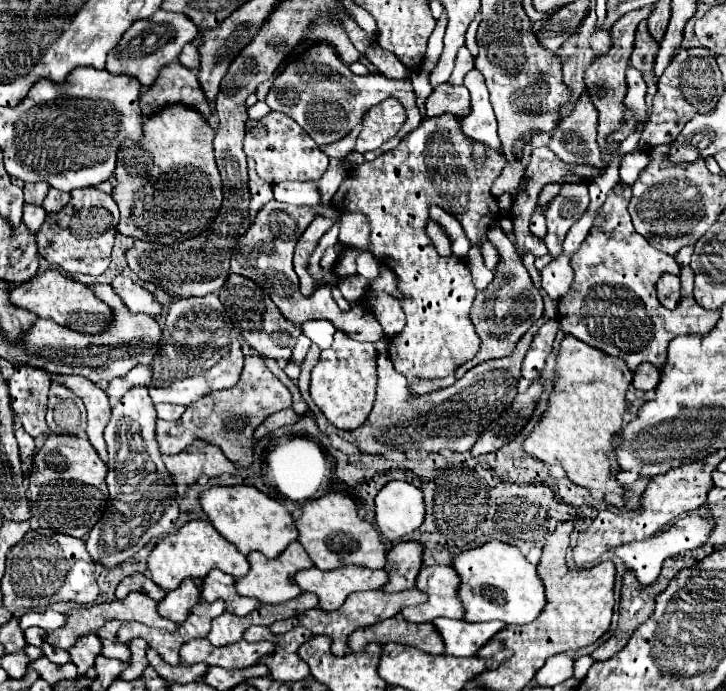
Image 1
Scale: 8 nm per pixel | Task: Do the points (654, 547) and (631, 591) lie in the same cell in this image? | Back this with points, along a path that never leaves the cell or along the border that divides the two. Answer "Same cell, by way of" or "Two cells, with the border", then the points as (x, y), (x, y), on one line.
Two cells, with the border (628, 571), (632, 571), (636, 576), (637, 582), (645, 586), (652, 586), (659, 579), (664, 561), (667, 558), (683, 555)

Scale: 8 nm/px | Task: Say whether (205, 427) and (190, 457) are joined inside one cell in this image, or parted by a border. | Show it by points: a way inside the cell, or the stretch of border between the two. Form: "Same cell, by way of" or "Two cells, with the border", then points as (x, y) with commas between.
Two cells, with the border (161, 454), (175, 455), (195, 440), (204, 440), (218, 445), (224, 452), (224, 455), (238, 466)

